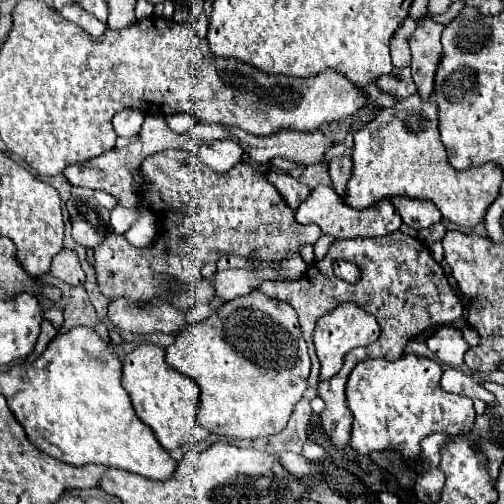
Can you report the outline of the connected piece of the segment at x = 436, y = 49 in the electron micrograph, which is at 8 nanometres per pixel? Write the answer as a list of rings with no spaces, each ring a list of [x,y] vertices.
[[[421,20],[415,32],[409,36],[411,46],[411,76],[415,80],[421,98],[429,98],[433,92],[433,78],[441,56],[441,32],[443,26],[433,20]]]

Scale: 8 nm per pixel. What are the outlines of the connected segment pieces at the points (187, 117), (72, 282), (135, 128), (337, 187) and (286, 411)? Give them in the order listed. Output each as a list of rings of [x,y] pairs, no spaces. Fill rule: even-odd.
[[[171,114],[171,116],[165,116],[167,126],[178,134],[188,132],[200,122],[197,116],[191,114]]]
[[[61,250],[49,268],[49,274],[67,282],[69,286],[81,286],[85,282],[85,272],[81,270],[79,258],[73,250]]]
[[[125,108],[121,112],[117,112],[113,116],[113,128],[117,132],[117,136],[135,136],[141,130],[141,124],[145,120],[145,114],[141,110],[133,110],[133,108]]]
[[[329,162],[329,176],[333,182],[333,190],[343,196],[347,190],[347,182],[351,178],[353,162]]]
[[[257,290],[225,302],[203,322],[189,324],[175,336],[175,342],[165,348],[165,360],[199,384],[199,426],[213,434],[239,440],[255,440],[283,430],[293,406],[307,390],[307,376],[311,368],[307,344],[299,330],[295,310],[287,302],[269,298]]]

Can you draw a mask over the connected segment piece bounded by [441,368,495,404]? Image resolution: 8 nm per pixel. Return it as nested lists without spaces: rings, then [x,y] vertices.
[[[449,368],[443,372],[441,388],[447,392],[453,392],[453,394],[459,394],[459,396],[467,396],[471,400],[475,400],[475,398],[483,400],[485,404],[491,404],[495,400],[495,396],[489,390],[485,390],[485,386],[473,374],[455,370],[455,368]]]

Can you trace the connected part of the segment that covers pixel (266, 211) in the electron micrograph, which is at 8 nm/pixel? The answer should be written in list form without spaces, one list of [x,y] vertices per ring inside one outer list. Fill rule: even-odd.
[[[163,150],[143,160],[141,174],[145,178],[143,202],[157,216],[159,234],[151,246],[137,248],[129,244],[124,235],[111,233],[94,249],[93,268],[97,274],[97,286],[101,294],[105,294],[111,302],[117,298],[131,298],[133,302],[145,304],[151,302],[153,298],[161,298],[171,302],[175,308],[189,310],[195,304],[193,292],[189,292],[189,288],[203,278],[201,274],[203,266],[209,262],[217,262],[221,252],[233,252],[237,256],[259,254],[261,260],[277,264],[283,262],[291,252],[299,252],[305,244],[315,244],[317,238],[321,236],[319,226],[297,224],[295,212],[283,202],[275,186],[269,184],[267,178],[249,164],[239,162],[229,172],[215,172],[209,166],[205,166],[193,152]],[[173,282],[177,282],[179,290],[183,292],[173,292]]]

